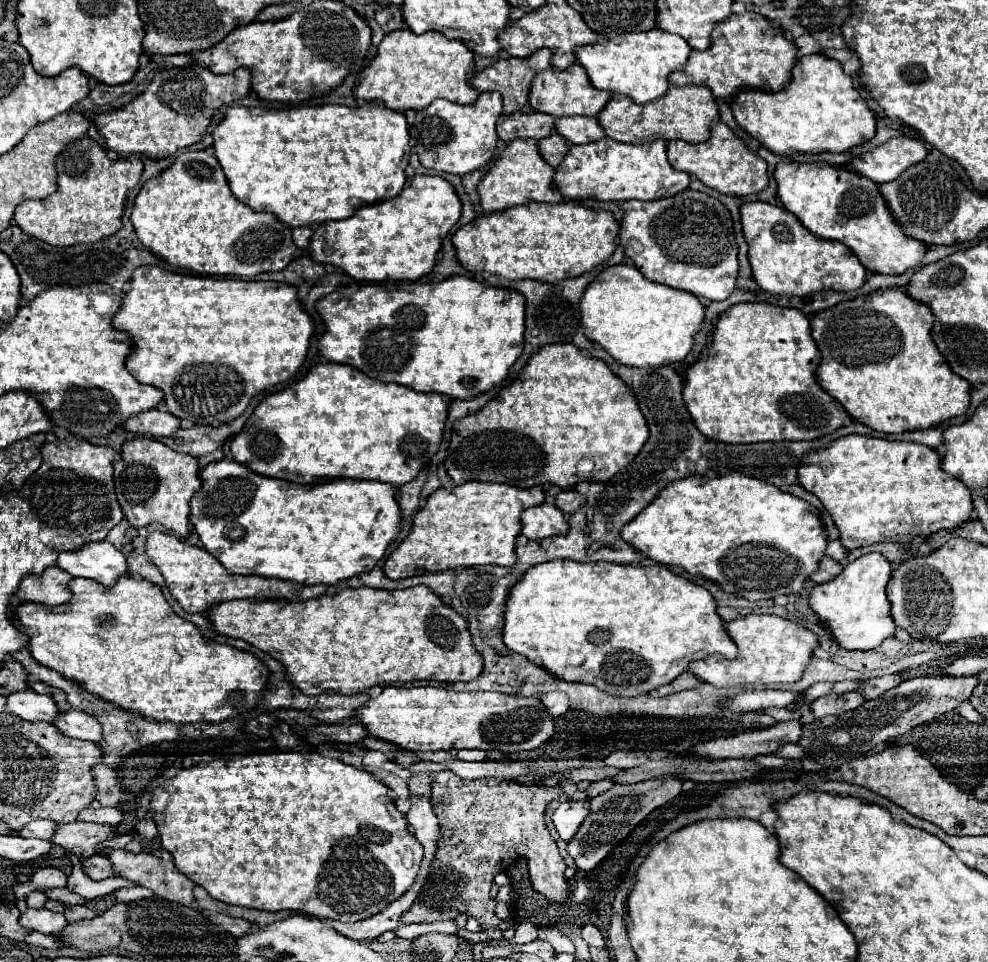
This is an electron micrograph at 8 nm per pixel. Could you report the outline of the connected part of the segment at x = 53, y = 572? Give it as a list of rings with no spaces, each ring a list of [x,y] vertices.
[[[50,566],[40,576],[26,574],[18,586],[16,596],[22,602],[38,602],[44,606],[60,606],[60,604],[68,602],[72,596],[68,592],[70,580],[72,578],[68,576],[68,572],[60,570],[58,566]]]

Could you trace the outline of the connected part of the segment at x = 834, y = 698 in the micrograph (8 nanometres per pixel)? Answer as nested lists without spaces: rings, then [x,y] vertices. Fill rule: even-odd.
[[[846,692],[846,694],[828,694],[822,698],[816,698],[810,704],[810,710],[814,716],[830,716],[830,714],[842,714],[848,710],[856,710],[866,702],[864,694],[860,692]]]

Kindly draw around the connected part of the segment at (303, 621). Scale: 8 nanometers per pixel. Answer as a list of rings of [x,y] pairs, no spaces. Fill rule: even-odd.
[[[426,586],[404,590],[374,590],[374,588],[344,588],[336,594],[324,594],[308,602],[284,600],[230,600],[208,608],[206,618],[212,628],[230,638],[240,638],[258,650],[264,650],[274,660],[282,662],[284,674],[292,686],[306,696],[322,692],[358,694],[372,686],[388,686],[398,682],[438,680],[438,682],[470,682],[482,670],[482,658],[472,646],[466,620],[444,606]]]

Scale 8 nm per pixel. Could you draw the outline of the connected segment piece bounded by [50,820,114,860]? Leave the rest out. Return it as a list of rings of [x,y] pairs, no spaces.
[[[76,820],[72,824],[60,824],[56,828],[56,834],[50,838],[50,842],[56,846],[62,846],[64,850],[68,850],[84,860],[94,854],[96,844],[100,844],[112,836],[114,836],[114,832],[106,824]]]

